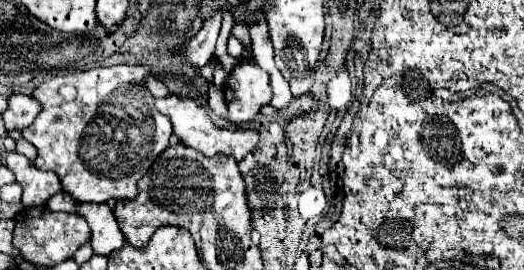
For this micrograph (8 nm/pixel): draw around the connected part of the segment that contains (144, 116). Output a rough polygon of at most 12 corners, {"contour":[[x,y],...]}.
{"contour":[[148,66],[56,76],[22,132],[76,202],[130,200],[168,148]]}

